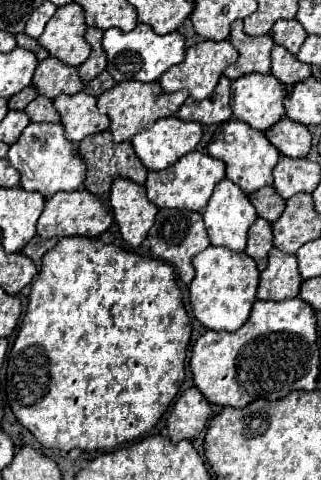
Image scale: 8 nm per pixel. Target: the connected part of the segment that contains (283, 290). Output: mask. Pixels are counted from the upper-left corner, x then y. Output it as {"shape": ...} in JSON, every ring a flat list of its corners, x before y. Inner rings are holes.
{"shape":[[271,249,269,253,269,265,261,273,257,299,291,299,299,295,303,277,297,267,297,257,287,255,279,249]]}

